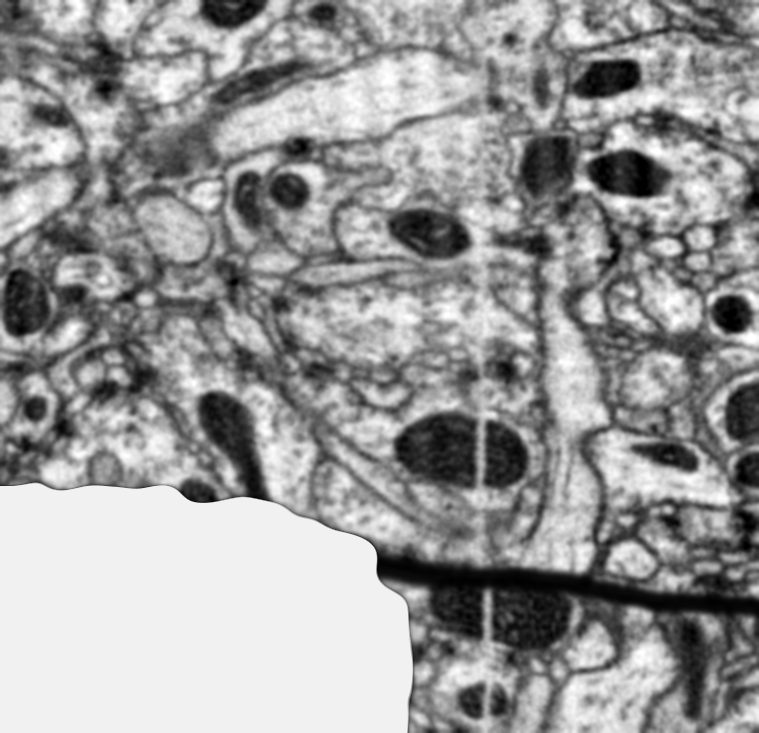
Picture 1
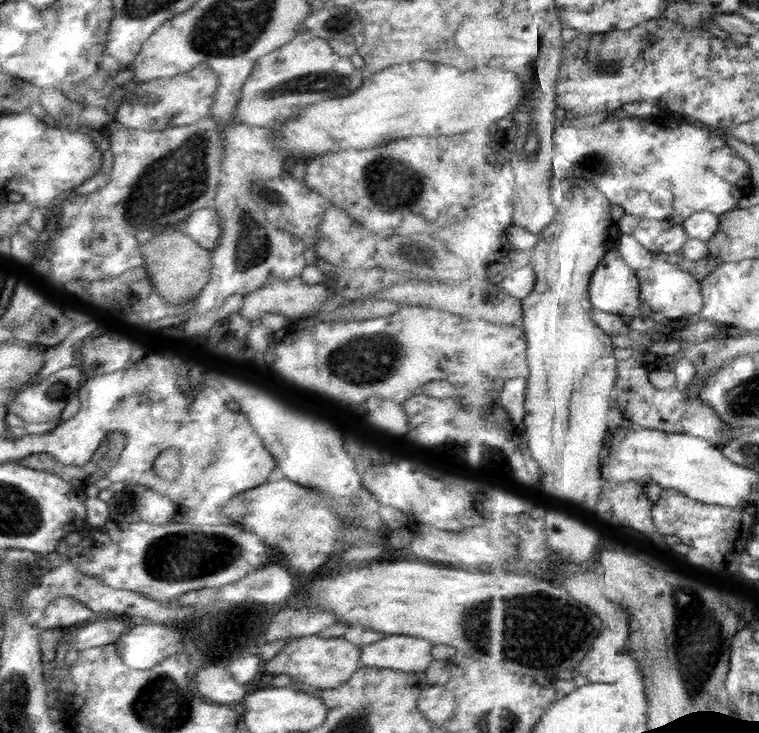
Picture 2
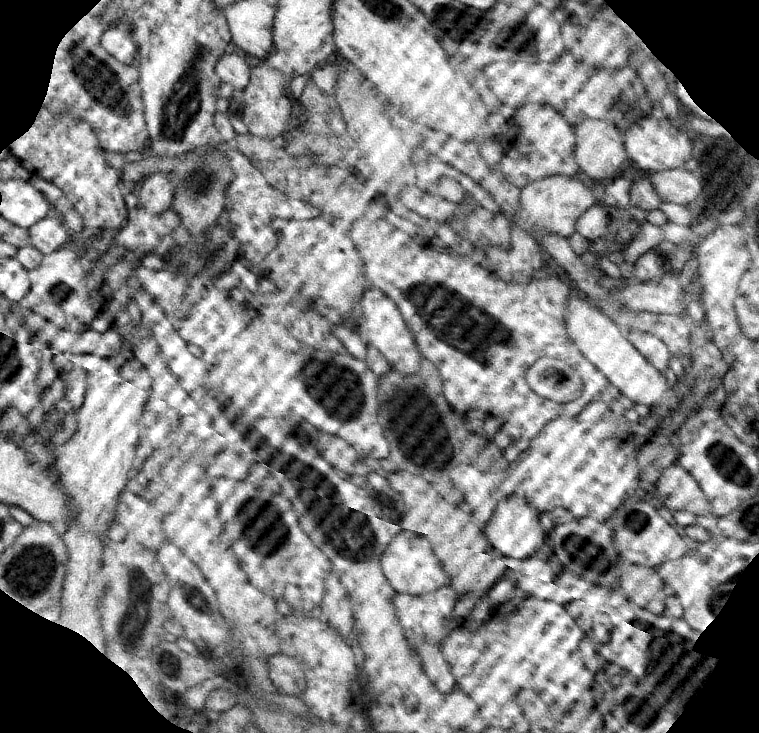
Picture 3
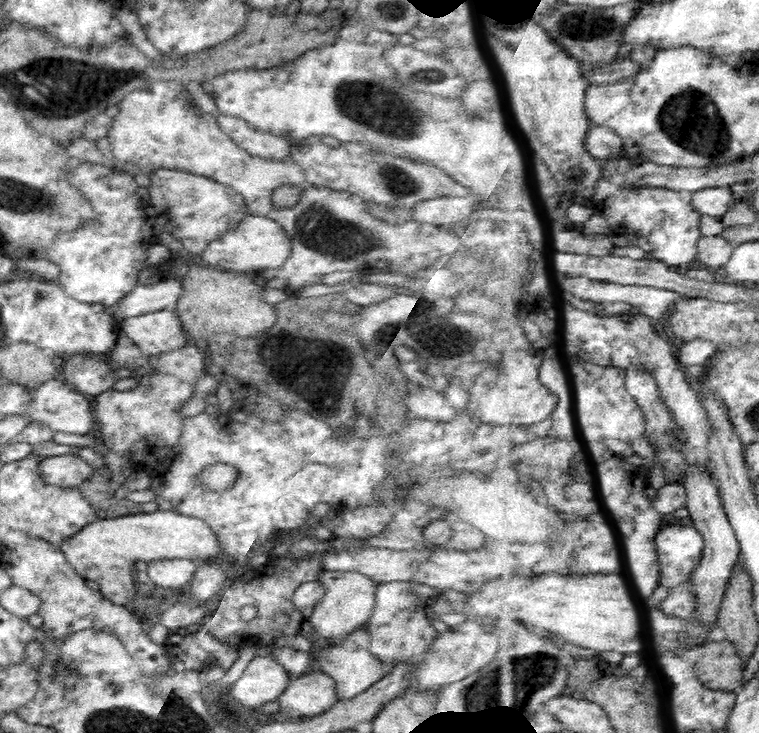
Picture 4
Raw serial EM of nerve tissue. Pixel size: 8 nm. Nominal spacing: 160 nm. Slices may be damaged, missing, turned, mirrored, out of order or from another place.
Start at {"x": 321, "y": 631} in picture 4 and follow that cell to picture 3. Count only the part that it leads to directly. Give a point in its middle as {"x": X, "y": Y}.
{"x": 554, "y": 205}

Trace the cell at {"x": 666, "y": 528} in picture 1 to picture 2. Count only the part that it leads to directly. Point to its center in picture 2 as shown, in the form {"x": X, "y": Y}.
{"x": 630, "y": 502}

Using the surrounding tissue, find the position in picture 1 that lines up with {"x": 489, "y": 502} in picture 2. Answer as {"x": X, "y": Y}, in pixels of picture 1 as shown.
{"x": 471, "y": 541}

